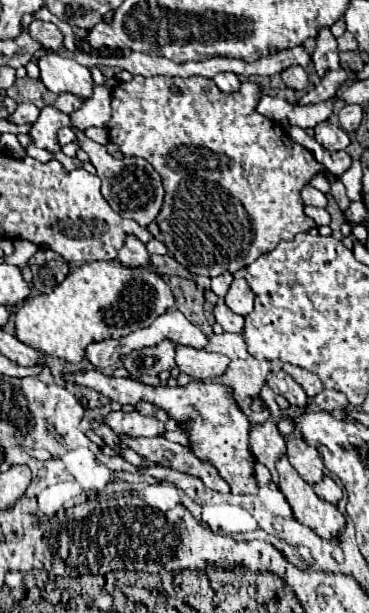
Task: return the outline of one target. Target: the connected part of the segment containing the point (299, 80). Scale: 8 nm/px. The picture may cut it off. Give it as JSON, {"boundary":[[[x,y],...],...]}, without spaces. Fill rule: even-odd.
{"boundary":[[[290,66],[282,72],[282,80],[292,90],[304,90],[308,86],[308,74],[302,70],[302,66]]]}

